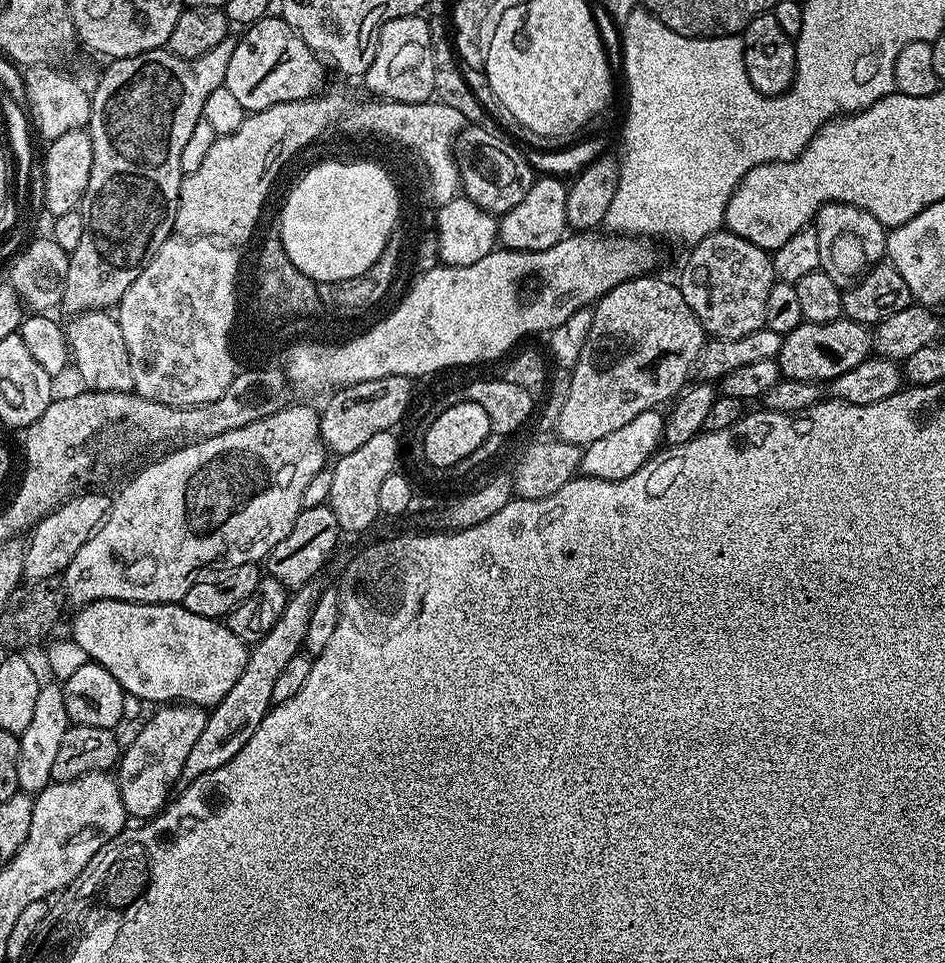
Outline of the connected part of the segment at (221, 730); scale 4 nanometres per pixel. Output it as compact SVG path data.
M314 579L309 584L295 589L289 595L286 610L282 610L282 618L274 622L270 634L266 634L266 638L262 638L257 644L251 645L246 670L242 670L242 675L238 677L238 682L234 682L230 694L226 694L226 698L222 698L222 702L218 702L216 707L208 712L208 721L202 734L198 734L198 742L190 746L186 766L182 766L181 785L194 782L210 770L218 770L218 766L230 762L230 758L234 758L234 754L238 754L238 750L242 750L242 746L250 742L250 734L258 730L262 718L273 705L271 694L278 674L285 669L286 662L301 651L306 638L306 625L310 622L310 614L322 591L320 583L319 579Z

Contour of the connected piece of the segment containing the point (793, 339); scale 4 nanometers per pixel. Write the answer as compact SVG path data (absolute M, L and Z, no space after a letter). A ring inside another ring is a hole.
M847 318L821 324L805 322L783 337L784 341L775 361L780 368L781 377L786 380L830 382L838 378L838 374L854 370L854 366L867 360L873 351L872 332L865 325Z

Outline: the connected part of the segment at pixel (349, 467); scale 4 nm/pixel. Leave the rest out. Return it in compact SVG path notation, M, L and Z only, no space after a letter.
M392 430L374 434L366 438L366 442L358 446L358 450L339 457L335 461L337 464L331 465L332 481L327 505L331 508L334 518L338 518L345 533L364 532L376 519L381 519L378 493L382 486L382 478L386 478L398 468L396 459L400 456L400 444L396 441L396 434Z

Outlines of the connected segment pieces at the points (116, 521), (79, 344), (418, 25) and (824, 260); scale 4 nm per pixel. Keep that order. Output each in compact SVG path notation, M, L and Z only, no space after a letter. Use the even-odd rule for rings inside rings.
M292 404L281 406L273 416L267 416L265 420L255 420L238 430L230 430L226 434L218 434L214 438L206 438L195 442L185 443L183 446L173 447L165 454L161 460L156 460L153 464L148 464L120 493L116 500L111 501L108 514L104 518L104 523L97 528L96 532L70 558L68 567L62 573L62 591L67 603L75 606L83 606L90 602L99 600L129 600L135 604L178 604L183 601L186 590L201 574L220 574L230 568L237 568L243 564L255 564L263 561L290 534L290 526L298 518L302 502L302 493L310 483L310 478L318 474L326 466L326 449L320 441L320 413L308 404Z
M108 310L82 312L67 329L70 360L80 375L85 389L93 392L130 392L134 389L134 370L130 370L130 354L122 342L119 319Z
M423 15L403 16L388 20L380 27L378 47L370 70L366 70L362 83L369 88L371 95L385 100L397 100L407 104L423 104L433 99L434 54L432 53L432 35L428 20Z
M822 204L816 211L814 227L818 234L820 271L830 274L841 290L852 287L886 256L886 229L858 206Z

